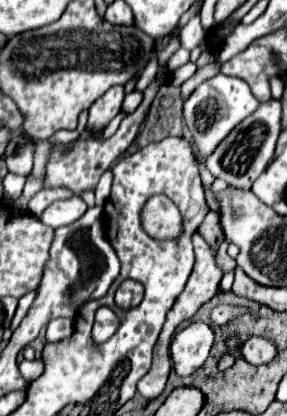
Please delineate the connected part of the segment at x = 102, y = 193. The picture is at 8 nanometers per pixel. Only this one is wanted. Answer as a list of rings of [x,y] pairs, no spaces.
[[[106,170],[102,176],[100,176],[100,182],[96,186],[96,206],[102,206],[110,194],[110,182],[112,182],[112,172]]]

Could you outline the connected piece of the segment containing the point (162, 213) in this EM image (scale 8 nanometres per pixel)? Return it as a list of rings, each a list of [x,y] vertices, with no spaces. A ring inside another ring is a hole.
[[[152,196],[142,208],[142,226],[152,238],[177,239],[183,231],[182,215],[166,196]]]

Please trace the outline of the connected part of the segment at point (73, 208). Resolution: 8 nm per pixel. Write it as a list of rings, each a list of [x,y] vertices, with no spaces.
[[[72,196],[68,200],[56,200],[44,210],[40,220],[50,228],[60,228],[60,226],[72,224],[74,220],[78,220],[86,212],[86,208],[88,206],[80,196]]]

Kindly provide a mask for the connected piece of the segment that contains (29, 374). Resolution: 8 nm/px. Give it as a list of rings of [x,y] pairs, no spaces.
[[[23,359],[18,368],[26,382],[32,382],[32,380],[36,380],[40,376],[40,372],[44,368],[44,362],[42,360],[32,360],[30,362],[30,360]]]

